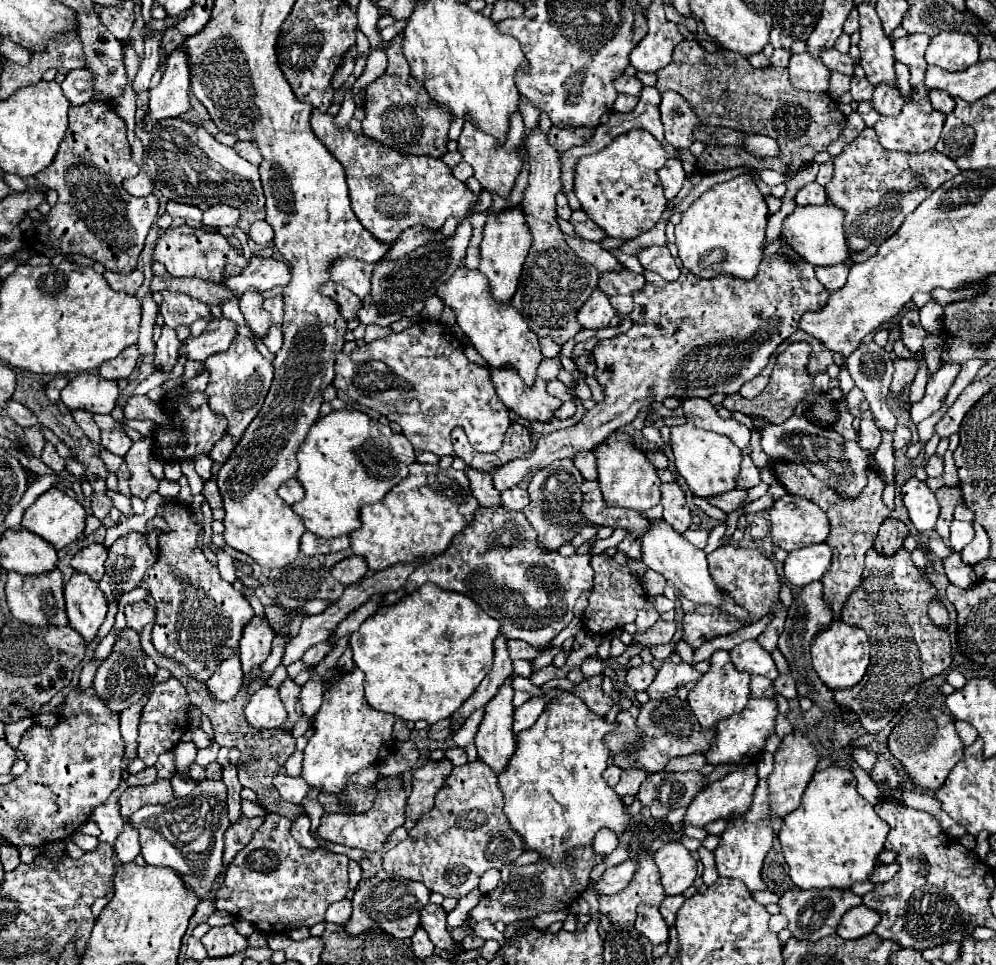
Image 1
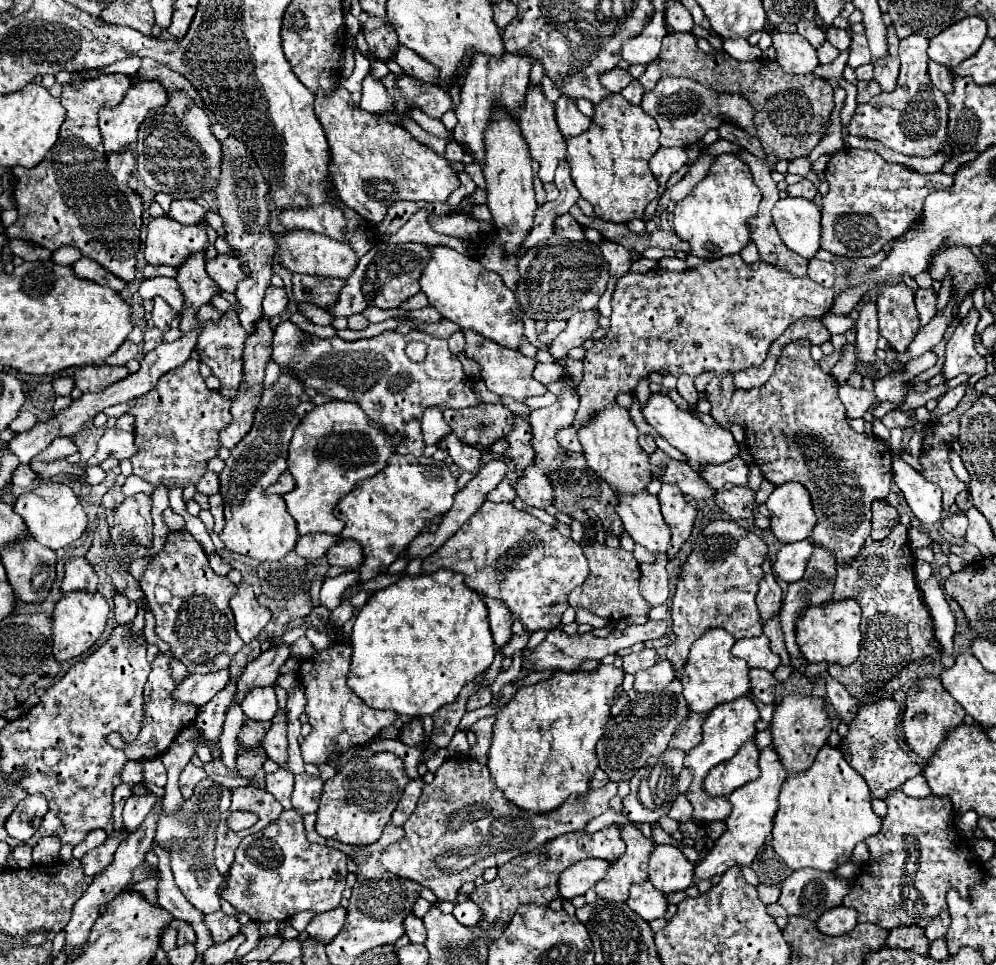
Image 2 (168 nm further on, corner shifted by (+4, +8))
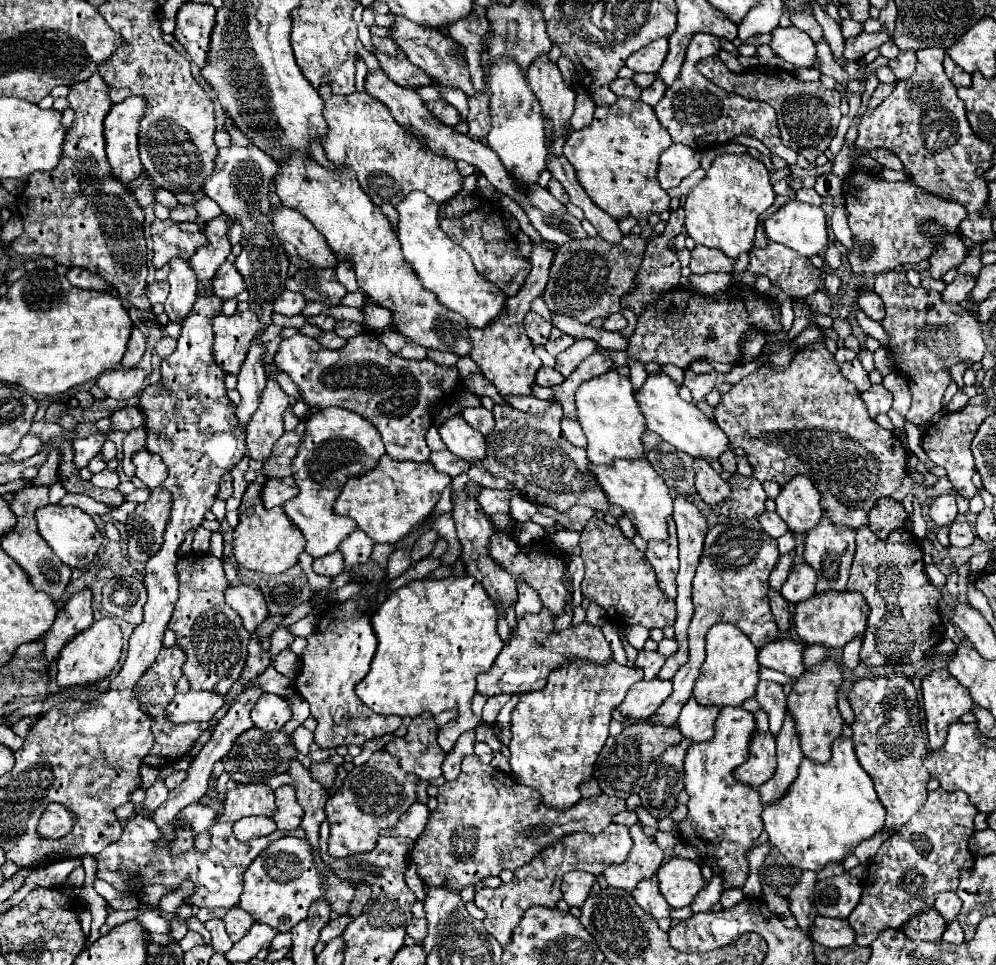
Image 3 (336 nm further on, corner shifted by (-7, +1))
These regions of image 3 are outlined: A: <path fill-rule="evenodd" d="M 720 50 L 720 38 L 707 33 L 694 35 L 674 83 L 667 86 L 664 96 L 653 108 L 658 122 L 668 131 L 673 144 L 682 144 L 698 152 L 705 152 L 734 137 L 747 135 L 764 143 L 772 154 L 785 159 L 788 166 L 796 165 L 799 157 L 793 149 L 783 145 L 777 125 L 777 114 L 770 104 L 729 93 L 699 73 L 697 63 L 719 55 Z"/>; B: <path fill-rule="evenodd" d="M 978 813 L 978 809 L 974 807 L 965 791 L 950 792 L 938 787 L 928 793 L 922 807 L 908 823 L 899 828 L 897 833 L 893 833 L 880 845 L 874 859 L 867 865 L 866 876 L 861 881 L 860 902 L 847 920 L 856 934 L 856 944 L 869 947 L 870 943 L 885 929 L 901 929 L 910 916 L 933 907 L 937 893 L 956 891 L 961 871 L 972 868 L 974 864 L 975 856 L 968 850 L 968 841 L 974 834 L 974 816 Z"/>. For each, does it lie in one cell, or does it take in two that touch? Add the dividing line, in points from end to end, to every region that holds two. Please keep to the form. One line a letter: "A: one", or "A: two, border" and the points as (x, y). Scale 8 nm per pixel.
A: one
B: one

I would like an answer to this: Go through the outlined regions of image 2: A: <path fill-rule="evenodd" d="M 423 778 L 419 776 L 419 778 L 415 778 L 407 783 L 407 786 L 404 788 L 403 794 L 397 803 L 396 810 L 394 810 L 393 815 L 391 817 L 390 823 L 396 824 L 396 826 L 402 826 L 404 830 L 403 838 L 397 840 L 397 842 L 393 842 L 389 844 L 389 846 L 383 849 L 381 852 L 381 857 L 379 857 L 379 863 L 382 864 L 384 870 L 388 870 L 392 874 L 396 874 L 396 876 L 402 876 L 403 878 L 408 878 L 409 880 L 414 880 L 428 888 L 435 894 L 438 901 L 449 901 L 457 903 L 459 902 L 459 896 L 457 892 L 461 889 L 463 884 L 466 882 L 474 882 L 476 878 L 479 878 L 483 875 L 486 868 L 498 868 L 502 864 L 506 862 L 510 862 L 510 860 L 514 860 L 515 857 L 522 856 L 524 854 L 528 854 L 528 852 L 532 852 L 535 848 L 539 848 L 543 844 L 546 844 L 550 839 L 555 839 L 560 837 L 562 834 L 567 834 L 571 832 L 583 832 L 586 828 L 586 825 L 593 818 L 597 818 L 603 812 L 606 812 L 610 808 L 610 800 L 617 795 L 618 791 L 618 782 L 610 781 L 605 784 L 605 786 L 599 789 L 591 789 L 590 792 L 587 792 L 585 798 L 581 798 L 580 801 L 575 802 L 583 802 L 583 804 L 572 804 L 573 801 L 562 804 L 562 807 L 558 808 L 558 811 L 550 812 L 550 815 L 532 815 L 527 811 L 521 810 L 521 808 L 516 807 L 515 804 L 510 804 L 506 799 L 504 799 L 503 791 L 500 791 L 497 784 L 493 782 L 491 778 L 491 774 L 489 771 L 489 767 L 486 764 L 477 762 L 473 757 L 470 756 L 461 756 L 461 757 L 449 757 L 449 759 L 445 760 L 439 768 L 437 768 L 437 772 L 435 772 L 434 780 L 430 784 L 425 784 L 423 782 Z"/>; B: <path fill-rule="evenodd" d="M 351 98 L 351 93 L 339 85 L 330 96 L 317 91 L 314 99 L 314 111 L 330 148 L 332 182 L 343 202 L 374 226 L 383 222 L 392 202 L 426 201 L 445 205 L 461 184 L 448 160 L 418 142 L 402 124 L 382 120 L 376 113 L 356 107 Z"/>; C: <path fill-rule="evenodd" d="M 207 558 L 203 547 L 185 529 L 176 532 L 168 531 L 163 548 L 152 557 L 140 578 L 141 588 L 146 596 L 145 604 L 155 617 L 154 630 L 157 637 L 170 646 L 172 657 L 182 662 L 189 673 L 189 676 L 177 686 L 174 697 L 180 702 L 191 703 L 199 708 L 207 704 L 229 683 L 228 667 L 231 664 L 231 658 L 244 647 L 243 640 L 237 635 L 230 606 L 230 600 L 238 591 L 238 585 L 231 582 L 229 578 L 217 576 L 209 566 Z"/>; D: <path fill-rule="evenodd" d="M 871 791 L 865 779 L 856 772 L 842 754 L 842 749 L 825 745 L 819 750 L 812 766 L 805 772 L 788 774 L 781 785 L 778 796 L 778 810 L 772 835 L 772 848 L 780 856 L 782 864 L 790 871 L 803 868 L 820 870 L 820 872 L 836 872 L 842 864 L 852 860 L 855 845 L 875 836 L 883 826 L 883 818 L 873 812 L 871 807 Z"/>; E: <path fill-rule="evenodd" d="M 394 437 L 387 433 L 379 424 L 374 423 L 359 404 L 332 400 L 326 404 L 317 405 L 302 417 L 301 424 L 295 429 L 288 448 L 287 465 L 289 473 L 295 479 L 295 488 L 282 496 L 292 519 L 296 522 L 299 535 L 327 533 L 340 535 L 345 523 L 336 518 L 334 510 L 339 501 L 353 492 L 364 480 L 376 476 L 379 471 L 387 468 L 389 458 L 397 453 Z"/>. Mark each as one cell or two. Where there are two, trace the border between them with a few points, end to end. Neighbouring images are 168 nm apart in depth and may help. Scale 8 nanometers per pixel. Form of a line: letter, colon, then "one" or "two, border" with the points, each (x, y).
A: two, border (425, 784), (421, 789), (414, 809), (402, 824), (402, 827)
B: one
C: two, border (227, 669), (223, 668), (207, 673), (191, 673), (189, 675)
D: one
E: one

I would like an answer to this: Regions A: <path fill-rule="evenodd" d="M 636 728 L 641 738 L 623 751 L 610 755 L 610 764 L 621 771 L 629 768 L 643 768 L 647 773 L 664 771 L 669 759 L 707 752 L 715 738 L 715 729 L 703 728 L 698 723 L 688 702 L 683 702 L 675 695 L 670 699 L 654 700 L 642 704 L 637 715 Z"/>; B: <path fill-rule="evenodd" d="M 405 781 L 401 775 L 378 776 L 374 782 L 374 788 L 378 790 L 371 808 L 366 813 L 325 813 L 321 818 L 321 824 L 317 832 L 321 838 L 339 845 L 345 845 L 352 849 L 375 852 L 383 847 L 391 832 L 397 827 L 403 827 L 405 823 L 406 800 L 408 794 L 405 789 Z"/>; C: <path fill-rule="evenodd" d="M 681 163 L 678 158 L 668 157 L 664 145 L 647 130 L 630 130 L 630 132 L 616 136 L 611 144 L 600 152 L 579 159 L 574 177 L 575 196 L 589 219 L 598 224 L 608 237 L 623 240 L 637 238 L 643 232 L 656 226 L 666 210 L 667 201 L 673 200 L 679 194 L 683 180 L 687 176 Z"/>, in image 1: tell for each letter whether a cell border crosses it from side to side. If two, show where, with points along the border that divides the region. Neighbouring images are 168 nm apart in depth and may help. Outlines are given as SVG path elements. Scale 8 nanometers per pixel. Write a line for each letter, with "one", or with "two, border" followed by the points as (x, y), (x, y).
A: one
B: one
C: two, border (668, 157), (656, 172), (663, 195), (667, 200)

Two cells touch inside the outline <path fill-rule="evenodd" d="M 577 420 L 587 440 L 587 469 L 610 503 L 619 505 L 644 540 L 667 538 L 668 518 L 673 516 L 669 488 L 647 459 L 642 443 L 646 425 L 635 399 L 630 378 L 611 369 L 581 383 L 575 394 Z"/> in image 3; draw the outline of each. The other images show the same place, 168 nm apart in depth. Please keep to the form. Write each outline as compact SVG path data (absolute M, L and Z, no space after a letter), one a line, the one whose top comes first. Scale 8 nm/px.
M611 369L581 383L575 394L577 420L587 440L585 448L589 462L611 465L615 459L638 459L647 454L642 443L646 425L635 399L630 378Z
M647 454L638 459L615 459L611 465L588 463L587 469L595 477L610 503L619 505L644 540L667 538L668 518L673 516L673 498L669 488L648 462Z

